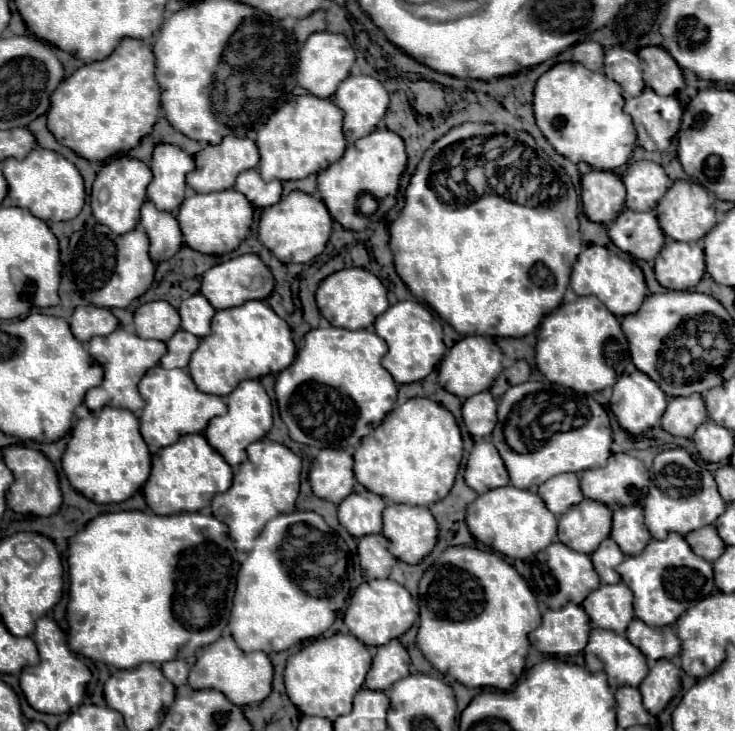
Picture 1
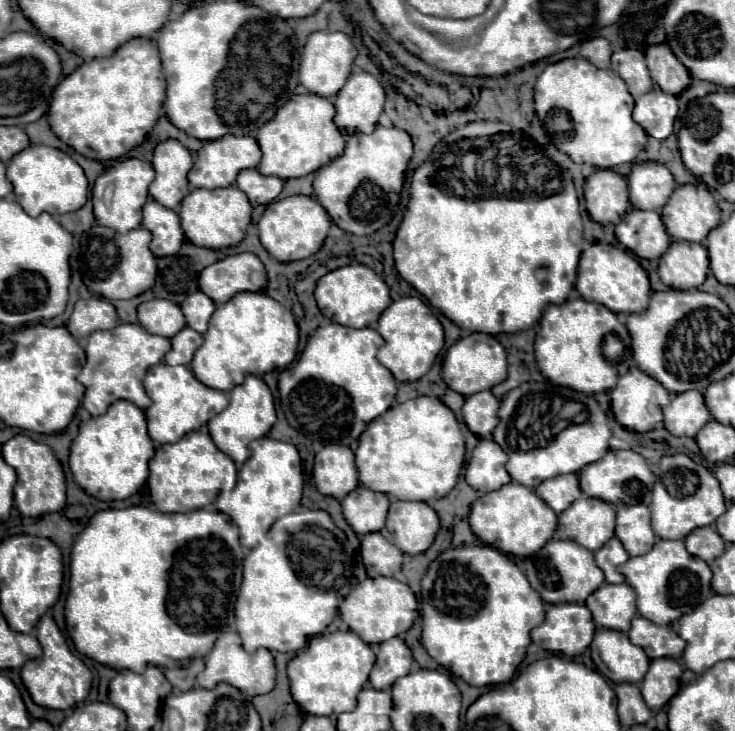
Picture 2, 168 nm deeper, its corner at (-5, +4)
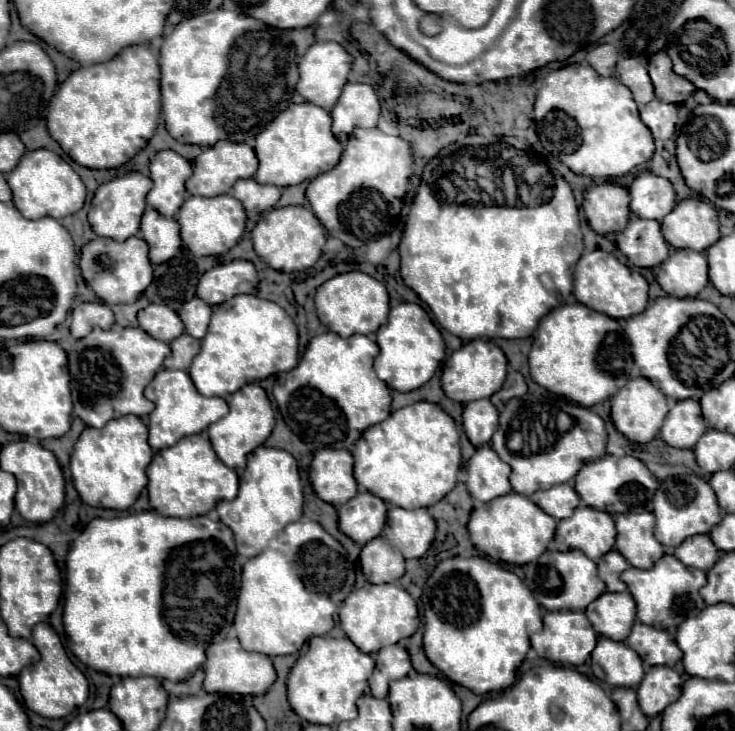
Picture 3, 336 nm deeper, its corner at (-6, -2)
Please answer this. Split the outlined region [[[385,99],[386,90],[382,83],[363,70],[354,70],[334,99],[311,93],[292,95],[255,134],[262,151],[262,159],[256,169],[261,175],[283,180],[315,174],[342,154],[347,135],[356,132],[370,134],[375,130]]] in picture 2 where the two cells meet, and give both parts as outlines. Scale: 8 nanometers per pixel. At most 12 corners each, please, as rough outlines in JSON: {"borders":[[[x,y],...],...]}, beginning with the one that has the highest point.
{"borders":[[[354,70],[333,99],[334,126],[370,134],[386,90]],[[292,95],[255,134],[256,169],[286,180],[342,154],[333,99]]]}

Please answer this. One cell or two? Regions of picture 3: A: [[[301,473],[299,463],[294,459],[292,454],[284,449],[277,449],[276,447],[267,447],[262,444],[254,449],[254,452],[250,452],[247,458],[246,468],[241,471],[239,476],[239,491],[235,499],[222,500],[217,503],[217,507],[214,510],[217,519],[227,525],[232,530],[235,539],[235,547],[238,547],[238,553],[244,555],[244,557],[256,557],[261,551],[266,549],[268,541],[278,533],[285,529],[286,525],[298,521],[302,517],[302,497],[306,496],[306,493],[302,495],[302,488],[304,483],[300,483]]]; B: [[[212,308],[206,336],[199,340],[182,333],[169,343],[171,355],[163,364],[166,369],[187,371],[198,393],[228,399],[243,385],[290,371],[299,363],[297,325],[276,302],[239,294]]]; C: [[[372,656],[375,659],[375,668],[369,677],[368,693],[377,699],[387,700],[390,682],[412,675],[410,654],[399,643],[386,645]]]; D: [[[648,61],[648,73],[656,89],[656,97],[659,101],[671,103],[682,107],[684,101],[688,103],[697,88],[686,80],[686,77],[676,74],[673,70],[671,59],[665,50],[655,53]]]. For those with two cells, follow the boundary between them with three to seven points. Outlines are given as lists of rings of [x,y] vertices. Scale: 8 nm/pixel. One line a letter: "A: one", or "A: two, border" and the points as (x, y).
A: one
B: two, border (201, 340), (200, 349), (193, 357), (188, 371)
C: one
D: one

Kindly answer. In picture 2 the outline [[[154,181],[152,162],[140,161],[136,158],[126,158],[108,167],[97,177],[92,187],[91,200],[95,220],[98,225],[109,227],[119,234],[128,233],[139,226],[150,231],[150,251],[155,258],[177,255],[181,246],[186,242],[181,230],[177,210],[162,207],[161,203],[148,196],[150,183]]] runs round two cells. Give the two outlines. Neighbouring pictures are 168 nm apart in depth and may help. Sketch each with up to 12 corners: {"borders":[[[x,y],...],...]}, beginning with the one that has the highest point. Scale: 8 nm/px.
{"borders":[[[126,158],[97,177],[96,223],[142,226],[152,162]],[[148,198],[142,226],[155,258],[177,255],[186,242],[177,210]]]}

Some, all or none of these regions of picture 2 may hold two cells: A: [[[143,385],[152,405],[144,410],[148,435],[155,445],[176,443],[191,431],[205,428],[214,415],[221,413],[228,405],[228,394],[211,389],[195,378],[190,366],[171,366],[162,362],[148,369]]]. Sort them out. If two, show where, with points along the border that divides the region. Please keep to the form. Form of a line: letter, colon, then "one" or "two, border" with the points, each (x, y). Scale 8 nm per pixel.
A: one

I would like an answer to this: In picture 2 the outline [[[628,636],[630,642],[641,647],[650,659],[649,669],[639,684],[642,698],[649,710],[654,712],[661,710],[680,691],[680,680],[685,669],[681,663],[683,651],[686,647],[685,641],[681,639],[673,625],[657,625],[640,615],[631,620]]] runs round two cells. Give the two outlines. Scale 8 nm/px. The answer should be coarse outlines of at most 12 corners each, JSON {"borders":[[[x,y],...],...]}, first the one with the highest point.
{"borders":[[[640,615],[631,620],[630,642],[650,660],[681,661],[686,647],[673,625]],[[650,660],[639,684],[649,710],[661,710],[680,691],[678,660]]]}

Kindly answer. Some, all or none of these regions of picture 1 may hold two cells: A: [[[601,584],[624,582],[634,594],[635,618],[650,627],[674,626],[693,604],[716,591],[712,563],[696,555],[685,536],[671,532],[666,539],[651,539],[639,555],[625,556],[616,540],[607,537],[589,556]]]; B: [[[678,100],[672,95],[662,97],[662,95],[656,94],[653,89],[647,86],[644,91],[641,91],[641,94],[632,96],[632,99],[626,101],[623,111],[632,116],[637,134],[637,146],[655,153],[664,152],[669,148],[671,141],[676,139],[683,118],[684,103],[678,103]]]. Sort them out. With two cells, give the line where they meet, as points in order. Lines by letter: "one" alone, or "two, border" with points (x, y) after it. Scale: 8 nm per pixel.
A: two, border (625, 556), (615, 567), (621, 581)
B: one

